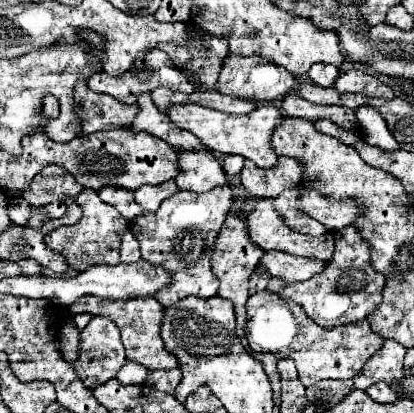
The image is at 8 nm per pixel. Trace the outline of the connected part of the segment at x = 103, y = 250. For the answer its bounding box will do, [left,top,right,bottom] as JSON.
[46,223,120,271]

